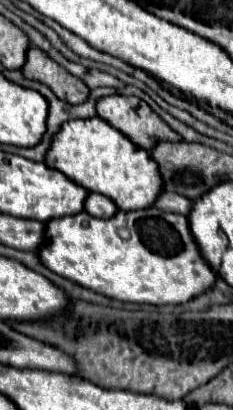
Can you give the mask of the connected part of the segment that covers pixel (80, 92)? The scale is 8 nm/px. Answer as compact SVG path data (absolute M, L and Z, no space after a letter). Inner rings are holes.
M30 46L22 72L30 80L40 80L48 84L56 92L56 96L60 96L60 100L68 100L70 104L82 104L90 96L90 88L80 78L72 76L36 46Z

